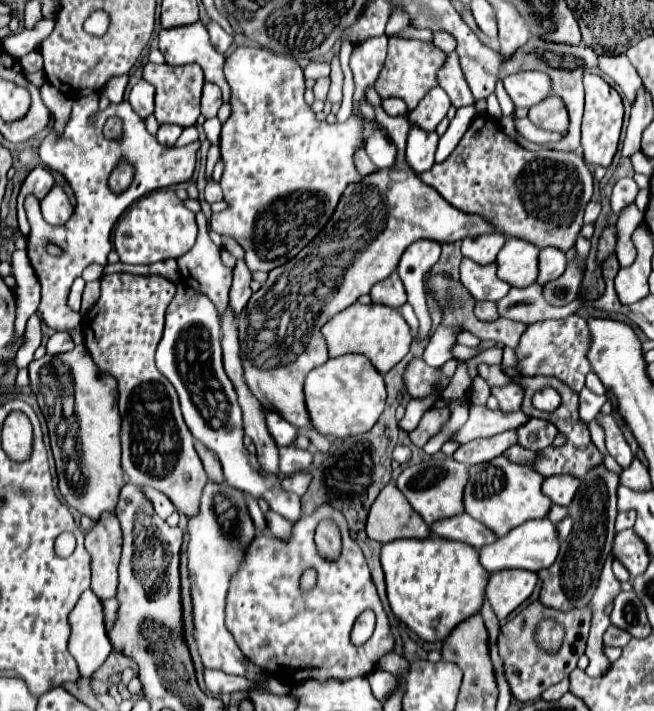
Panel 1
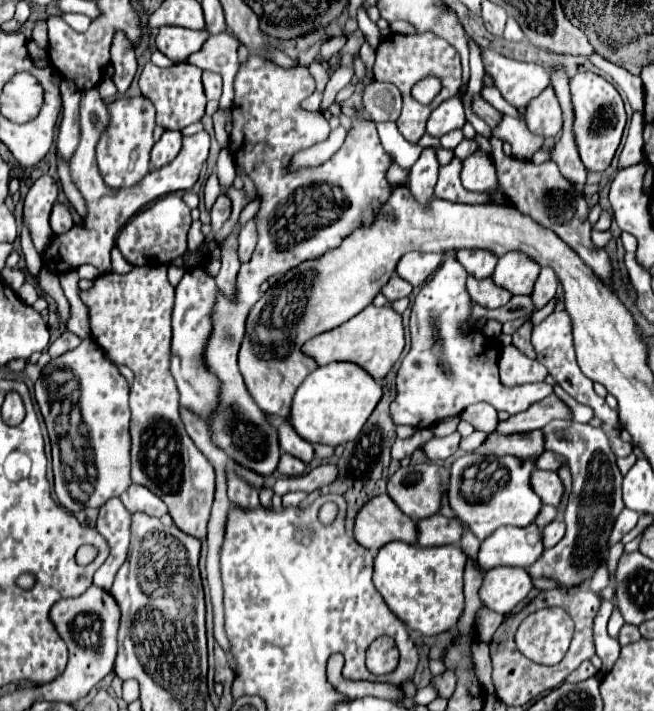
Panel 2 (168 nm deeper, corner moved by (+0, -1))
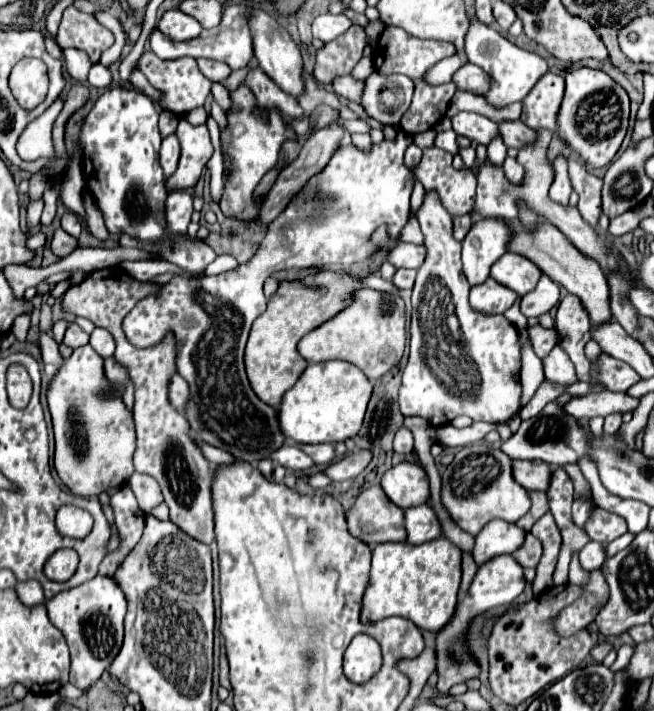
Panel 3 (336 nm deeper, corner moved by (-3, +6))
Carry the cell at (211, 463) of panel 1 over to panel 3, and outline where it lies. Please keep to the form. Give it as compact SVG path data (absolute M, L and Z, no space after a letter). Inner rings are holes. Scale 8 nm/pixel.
M174 374L170 378L170 384L168 384L168 400L170 404L182 412L182 406L186 406L186 398L188 398L188 386L186 386L186 380L178 374Z

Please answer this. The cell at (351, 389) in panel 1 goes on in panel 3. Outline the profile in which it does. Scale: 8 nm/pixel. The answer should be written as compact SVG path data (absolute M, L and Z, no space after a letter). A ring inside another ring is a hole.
M330 360L324 364L310 364L282 398L278 410L280 430L294 444L336 444L354 438L362 426L372 388L374 382L350 362Z

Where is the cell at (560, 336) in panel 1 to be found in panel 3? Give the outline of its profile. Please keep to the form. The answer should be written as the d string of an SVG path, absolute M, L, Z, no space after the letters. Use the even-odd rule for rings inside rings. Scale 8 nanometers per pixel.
M566 294L560 300L556 312L556 330L558 330L558 344L566 346L578 370L578 378L582 382L588 382L590 362L584 356L584 346L590 340L590 318L578 296Z

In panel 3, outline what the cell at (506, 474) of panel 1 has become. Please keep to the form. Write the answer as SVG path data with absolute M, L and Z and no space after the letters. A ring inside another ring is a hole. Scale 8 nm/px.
M464 446L456 452L454 462L442 474L442 506L448 512L450 520L468 534L478 534L486 522L500 518L506 522L518 522L530 510L530 498L526 488L518 486L512 478L510 458L498 450L488 446ZM466 494L466 496L456 496Z

